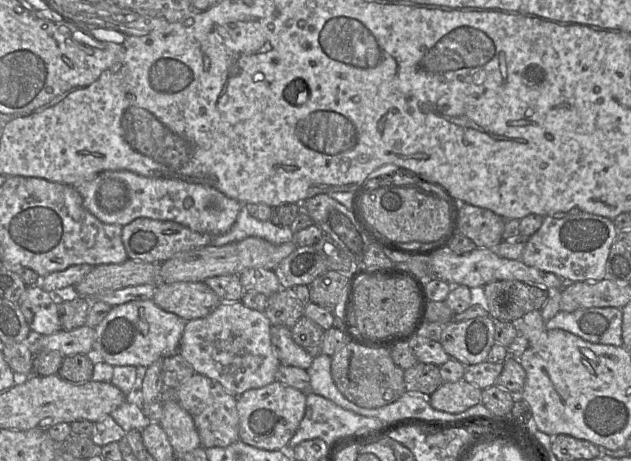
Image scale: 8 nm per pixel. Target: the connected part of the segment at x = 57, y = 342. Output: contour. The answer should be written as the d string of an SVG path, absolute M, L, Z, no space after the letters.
M87 325L74 330L63 330L43 335L31 342L33 356L43 350L58 351L62 355L91 354L95 341L95 329Z

